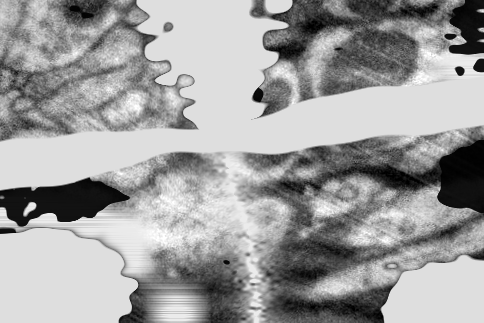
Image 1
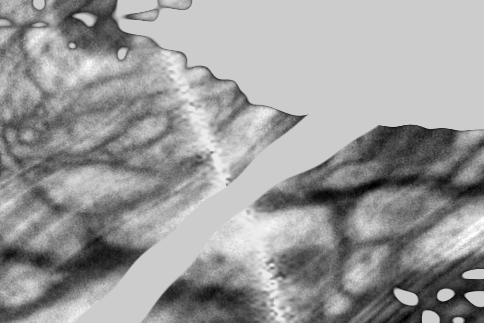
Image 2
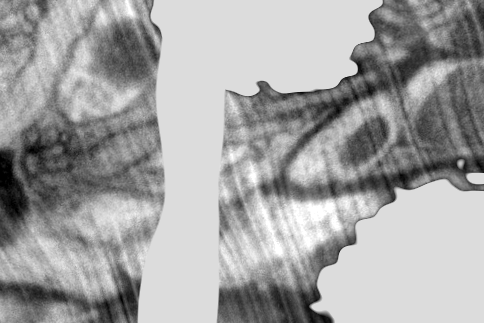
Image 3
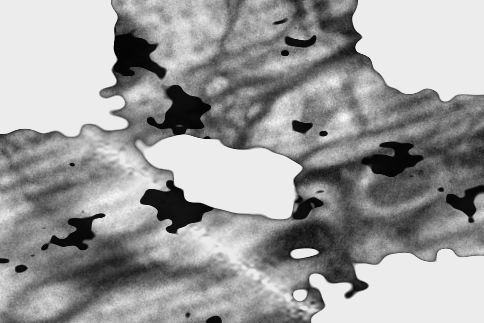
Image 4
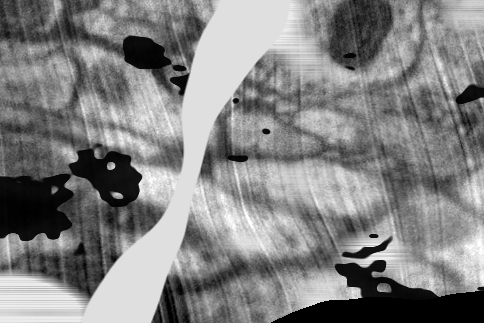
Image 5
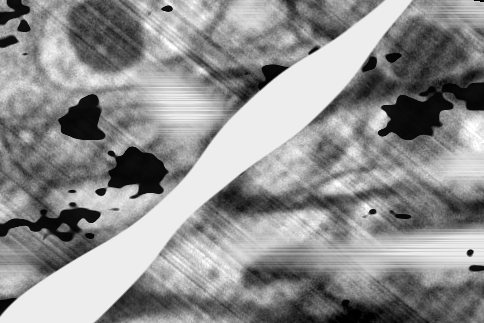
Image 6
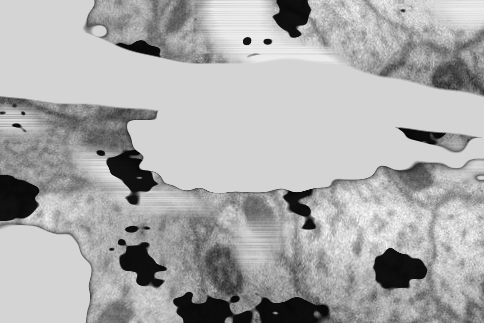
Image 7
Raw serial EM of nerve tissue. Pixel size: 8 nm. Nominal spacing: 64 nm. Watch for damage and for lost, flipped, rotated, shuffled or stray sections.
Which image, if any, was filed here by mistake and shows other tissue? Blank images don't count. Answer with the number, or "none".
7

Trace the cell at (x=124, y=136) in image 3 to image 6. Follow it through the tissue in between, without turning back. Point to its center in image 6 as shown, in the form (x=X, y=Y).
(x=64, y=147)

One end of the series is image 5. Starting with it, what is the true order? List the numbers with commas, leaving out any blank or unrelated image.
5, 4, 6, 2, 3, 1

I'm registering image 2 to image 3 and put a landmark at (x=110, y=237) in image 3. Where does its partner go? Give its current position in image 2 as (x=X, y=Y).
(x=80, y=202)

